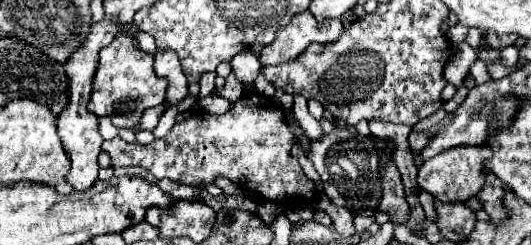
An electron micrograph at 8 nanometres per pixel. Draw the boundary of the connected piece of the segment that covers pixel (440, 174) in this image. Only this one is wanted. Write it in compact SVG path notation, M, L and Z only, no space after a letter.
M457 145L457 149L447 149L437 157L421 163L417 173L417 183L421 189L429 191L439 201L467 201L483 185L483 161L491 157L491 145Z

